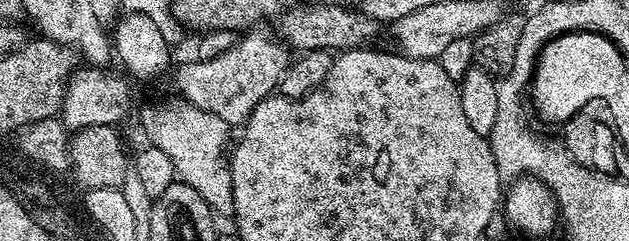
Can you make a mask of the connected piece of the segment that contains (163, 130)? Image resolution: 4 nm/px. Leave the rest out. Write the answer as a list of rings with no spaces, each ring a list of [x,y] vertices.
[[[174,101],[164,106],[144,108],[143,126],[151,137],[150,141],[172,160],[176,179],[189,184],[189,188],[197,188],[197,192],[201,192],[201,200],[205,200],[205,204],[209,204],[216,215],[234,215],[233,180],[225,157],[229,150],[227,122],[221,120],[221,116],[213,116],[188,102]]]

